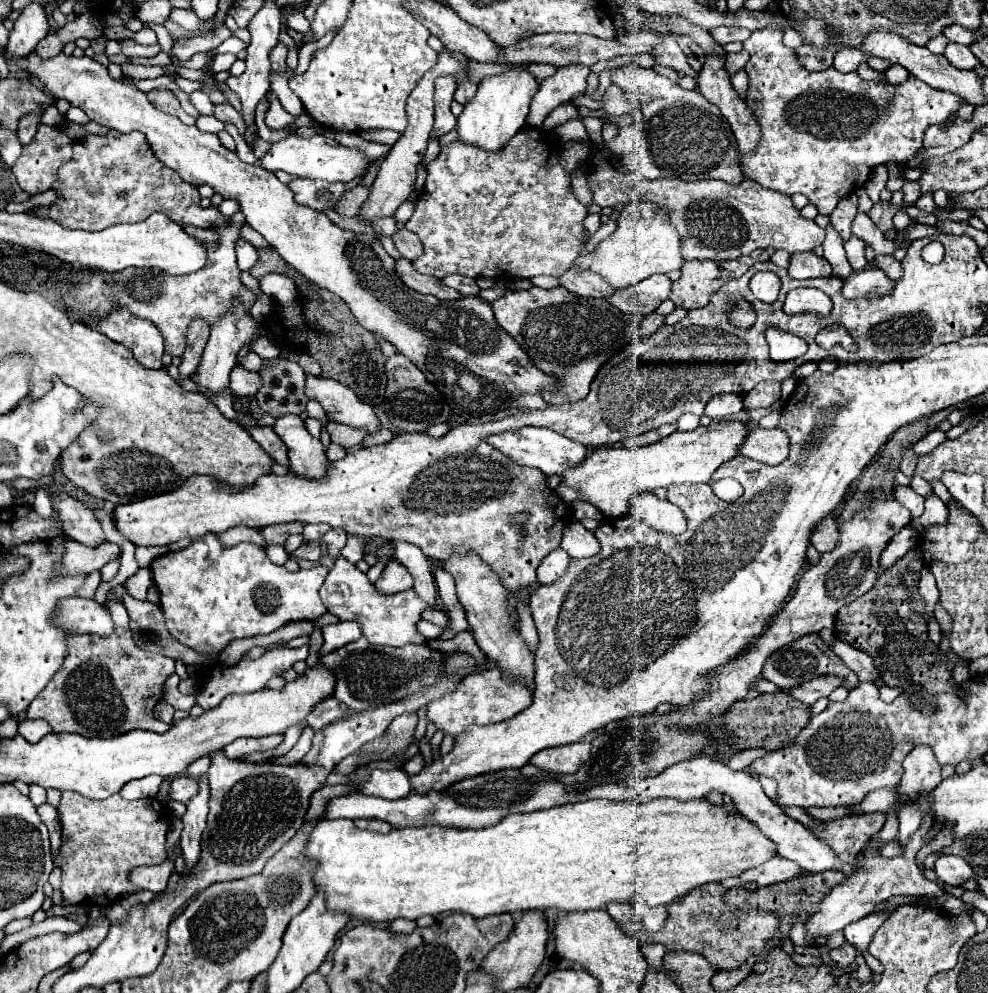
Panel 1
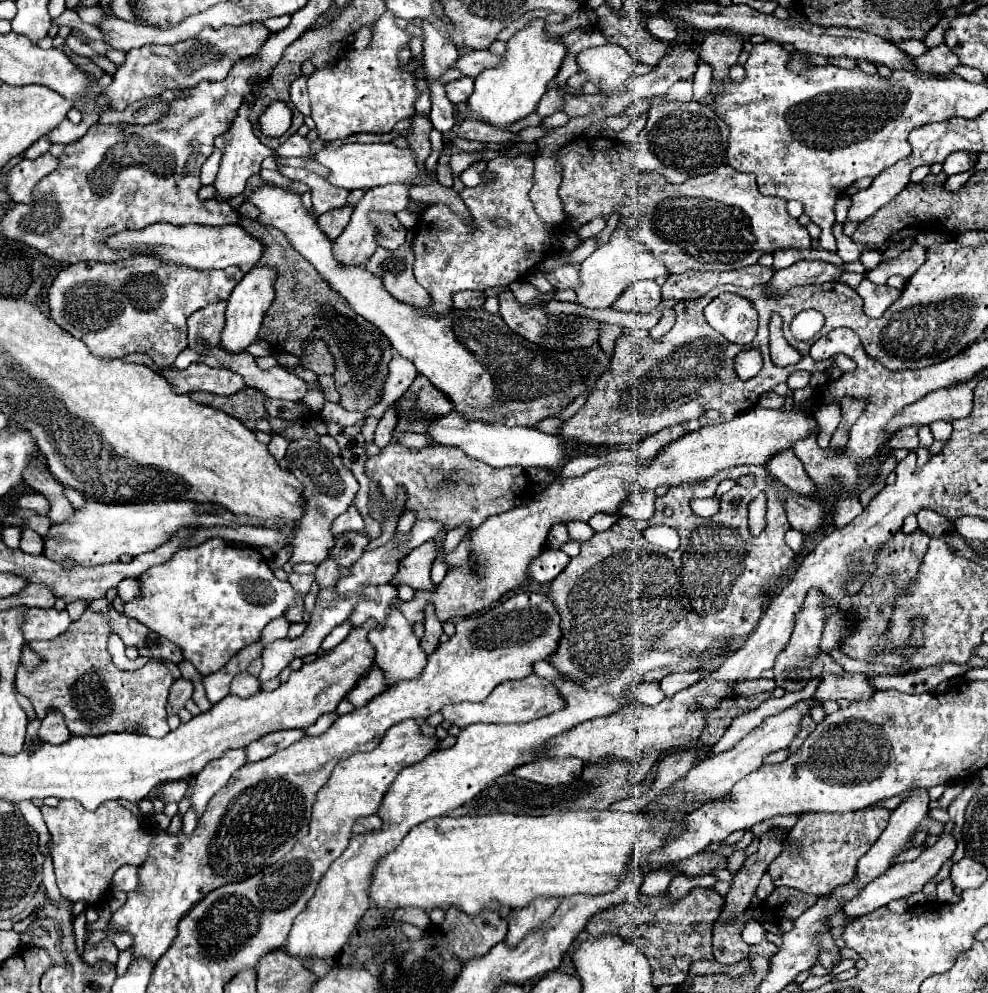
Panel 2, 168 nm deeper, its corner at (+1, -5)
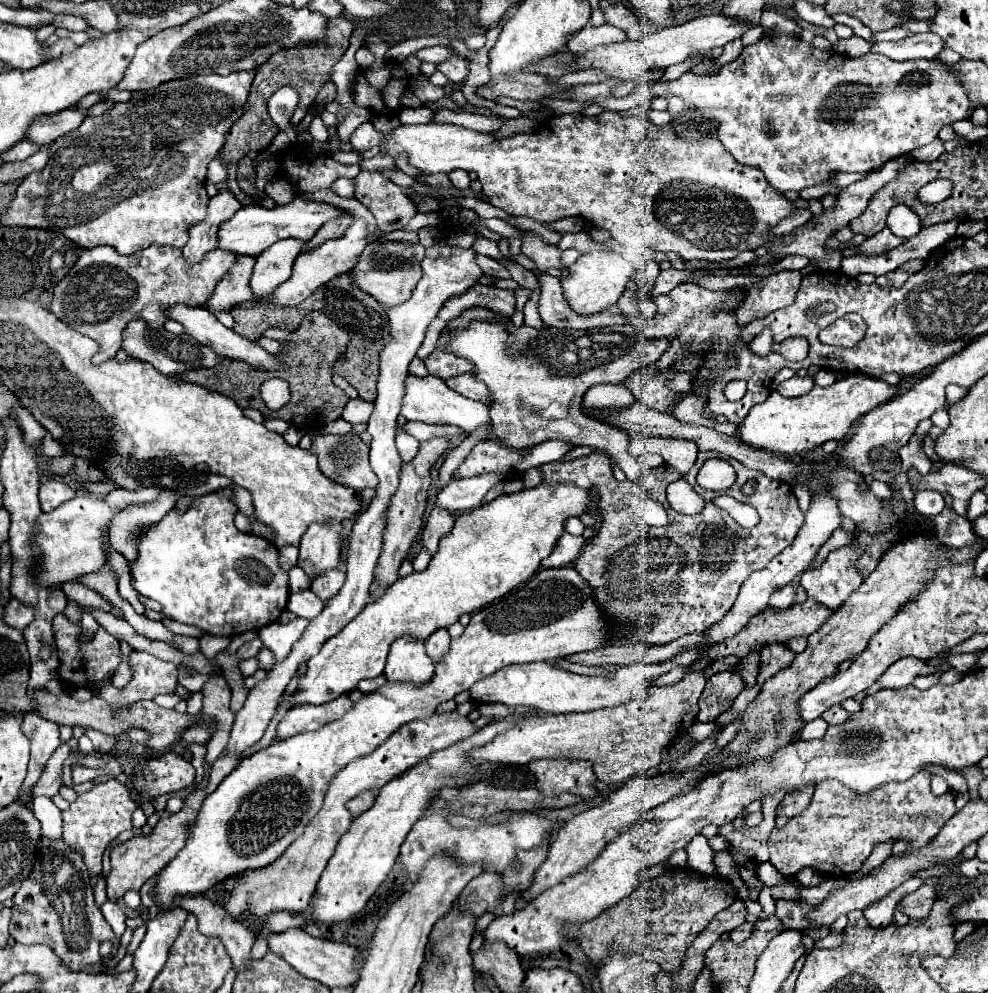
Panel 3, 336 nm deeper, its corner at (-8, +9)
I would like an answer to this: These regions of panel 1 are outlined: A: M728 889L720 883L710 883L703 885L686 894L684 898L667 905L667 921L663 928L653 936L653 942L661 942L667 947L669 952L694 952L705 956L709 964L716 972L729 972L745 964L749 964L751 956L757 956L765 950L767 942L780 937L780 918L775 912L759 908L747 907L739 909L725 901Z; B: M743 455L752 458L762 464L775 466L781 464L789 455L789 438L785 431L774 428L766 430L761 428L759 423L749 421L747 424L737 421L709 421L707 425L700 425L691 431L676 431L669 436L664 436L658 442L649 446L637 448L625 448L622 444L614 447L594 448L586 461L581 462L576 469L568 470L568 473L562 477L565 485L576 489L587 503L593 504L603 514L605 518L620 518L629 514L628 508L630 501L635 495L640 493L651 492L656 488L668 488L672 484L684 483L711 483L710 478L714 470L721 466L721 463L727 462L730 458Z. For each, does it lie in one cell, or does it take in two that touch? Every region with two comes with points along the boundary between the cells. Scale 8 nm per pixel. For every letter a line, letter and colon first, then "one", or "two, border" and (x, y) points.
A: one
B: two, border (746, 424), (746, 433), (738, 445), (738, 452), (740, 454)

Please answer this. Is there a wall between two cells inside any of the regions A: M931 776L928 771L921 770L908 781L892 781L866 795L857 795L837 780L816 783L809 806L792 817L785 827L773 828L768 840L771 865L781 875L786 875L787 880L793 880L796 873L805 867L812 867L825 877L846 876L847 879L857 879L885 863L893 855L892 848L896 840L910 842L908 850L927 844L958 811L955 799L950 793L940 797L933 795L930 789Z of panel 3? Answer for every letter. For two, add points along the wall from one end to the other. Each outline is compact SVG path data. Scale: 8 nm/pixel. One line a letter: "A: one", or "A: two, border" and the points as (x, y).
A: two, border (895, 840), (890, 838), (878, 843), (860, 867), (846, 877)

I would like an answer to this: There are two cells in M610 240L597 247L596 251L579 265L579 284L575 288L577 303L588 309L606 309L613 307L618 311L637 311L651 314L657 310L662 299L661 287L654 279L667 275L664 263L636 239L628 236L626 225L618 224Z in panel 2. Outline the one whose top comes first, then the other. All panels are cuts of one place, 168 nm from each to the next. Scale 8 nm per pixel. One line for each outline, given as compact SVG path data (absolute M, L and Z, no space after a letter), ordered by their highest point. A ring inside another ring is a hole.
M618 224L610 240L597 247L596 251L579 265L579 284L575 288L577 303L588 309L606 309L613 307L622 292L638 280L654 280L661 275L667 275L668 269L664 263L636 239L628 236L626 225Z
M638 280L622 292L613 309L651 314L657 310L661 299L661 287L655 280Z

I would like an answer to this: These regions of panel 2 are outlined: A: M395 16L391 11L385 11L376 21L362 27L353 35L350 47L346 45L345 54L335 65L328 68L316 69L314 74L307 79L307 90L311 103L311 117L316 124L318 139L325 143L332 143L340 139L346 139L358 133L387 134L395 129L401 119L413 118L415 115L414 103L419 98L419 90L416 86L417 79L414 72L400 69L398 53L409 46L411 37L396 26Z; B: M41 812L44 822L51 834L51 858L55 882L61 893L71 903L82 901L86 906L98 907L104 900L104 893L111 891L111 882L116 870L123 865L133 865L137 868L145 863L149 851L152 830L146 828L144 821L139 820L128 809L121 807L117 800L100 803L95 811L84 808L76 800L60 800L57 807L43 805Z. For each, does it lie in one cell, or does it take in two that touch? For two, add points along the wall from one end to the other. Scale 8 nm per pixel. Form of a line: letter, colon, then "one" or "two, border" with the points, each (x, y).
A: one
B: one

